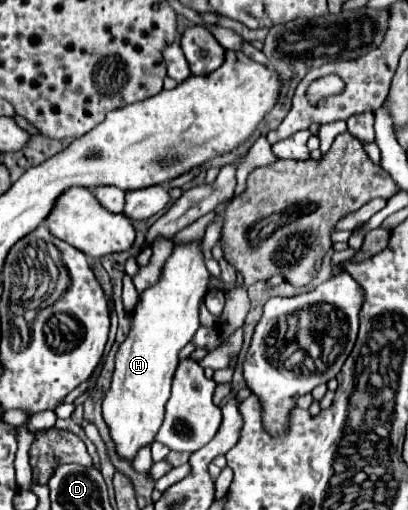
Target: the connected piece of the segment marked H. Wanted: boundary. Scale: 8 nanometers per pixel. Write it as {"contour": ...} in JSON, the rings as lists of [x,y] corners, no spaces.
{"contour":[[[201,242],[179,244],[179,246],[173,246],[173,254],[165,262],[157,284],[153,284],[151,288],[147,288],[139,296],[141,302],[133,312],[131,332],[117,352],[113,382],[111,382],[111,388],[103,400],[103,418],[109,424],[111,438],[115,440],[117,452],[123,458],[129,458],[129,460],[135,458],[135,454],[141,446],[153,442],[159,426],[163,424],[165,404],[169,400],[169,390],[171,390],[171,378],[173,378],[175,368],[179,364],[177,354],[185,344],[189,344],[189,340],[193,338],[193,334],[199,328],[199,302],[207,294],[209,276],[211,274],[207,272],[207,268],[203,264],[203,256],[201,256]]]}

